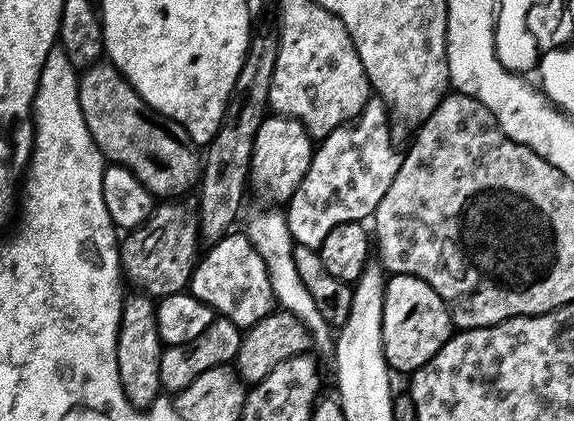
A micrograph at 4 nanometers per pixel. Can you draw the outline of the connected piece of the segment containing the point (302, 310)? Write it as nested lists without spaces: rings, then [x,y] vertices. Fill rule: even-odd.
[[[269,208],[254,214],[247,227],[244,228],[244,233],[250,243],[254,245],[255,252],[262,257],[263,264],[266,265],[271,291],[275,295],[276,303],[283,310],[294,313],[294,317],[298,317],[298,321],[302,321],[302,325],[308,330],[311,346],[317,347],[317,349],[315,348],[317,352],[331,352],[334,347],[334,331],[328,326],[322,313],[318,313],[318,305],[314,305],[314,297],[310,297],[306,285],[302,285],[302,277],[298,277],[298,265],[294,265],[294,249],[297,244],[292,241],[288,218],[283,210]]]

